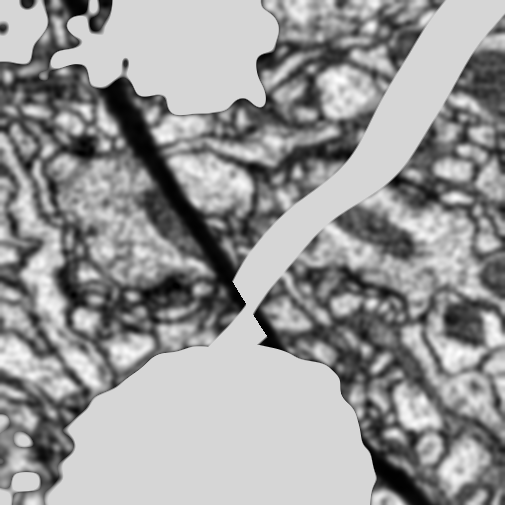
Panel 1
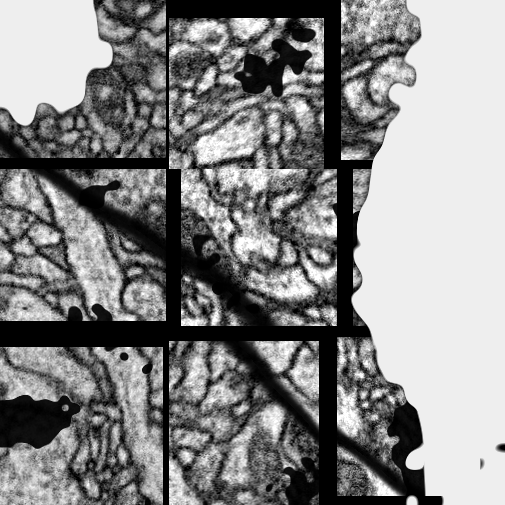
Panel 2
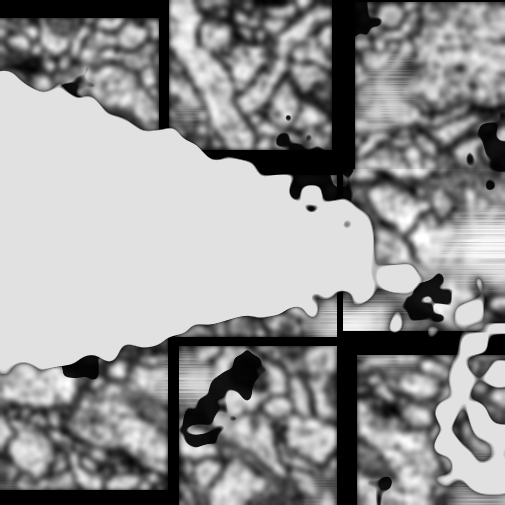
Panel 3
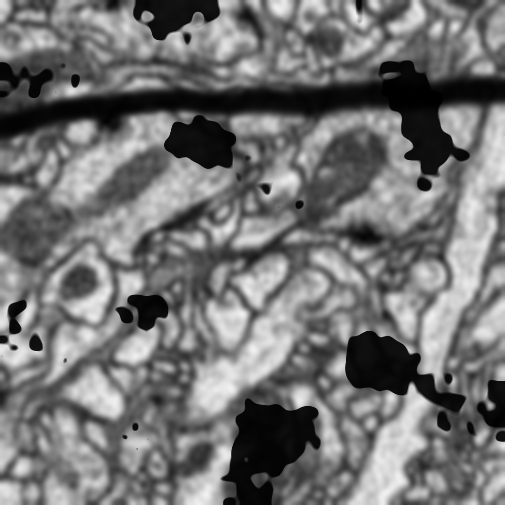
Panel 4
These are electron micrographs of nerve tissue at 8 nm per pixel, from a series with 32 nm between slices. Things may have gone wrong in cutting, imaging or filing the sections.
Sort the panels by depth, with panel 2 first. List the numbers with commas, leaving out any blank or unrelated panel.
2, 4, 3, 1

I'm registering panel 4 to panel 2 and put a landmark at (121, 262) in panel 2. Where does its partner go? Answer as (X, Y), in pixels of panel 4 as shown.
(444, 237)

